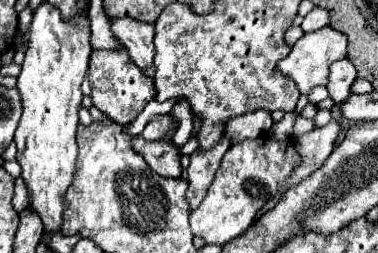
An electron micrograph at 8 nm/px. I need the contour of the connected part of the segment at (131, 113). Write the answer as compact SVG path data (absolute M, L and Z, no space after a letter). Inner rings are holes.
M126 46L114 50L94 50L90 54L88 80L92 86L94 106L118 124L132 122L142 112L142 108L156 96L154 78L146 78L146 74L142 74L142 70L138 70L138 66L130 62L130 54L126 54Z

